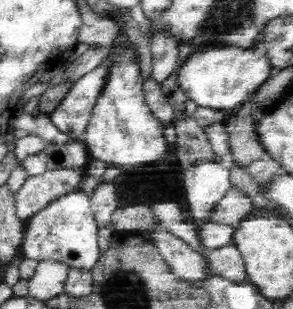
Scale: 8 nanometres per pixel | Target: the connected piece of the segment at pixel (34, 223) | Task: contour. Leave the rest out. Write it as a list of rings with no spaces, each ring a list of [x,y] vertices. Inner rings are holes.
[[[82,189],[66,192],[25,220],[19,250],[22,256],[33,260],[51,258],[69,263],[71,268],[92,269],[101,256],[97,230],[91,198]]]

